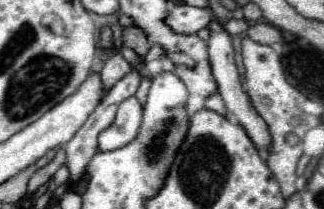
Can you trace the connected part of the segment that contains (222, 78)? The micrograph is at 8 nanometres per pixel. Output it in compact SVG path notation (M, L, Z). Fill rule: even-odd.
M211 21L209 25L211 29L211 39L209 39L209 61L211 61L211 67L213 67L213 77L219 85L219 93L225 101L225 107L227 111L231 111L237 121L243 125L243 129L247 131L247 135L251 137L251 141L259 147L259 149L269 149L271 147L271 133L269 133L269 127L267 123L261 119L261 115L255 111L255 107L251 105L251 99L249 95L245 93L243 89L243 83L241 83L241 77L239 77L239 71L237 71L237 65L235 65L235 57L233 57L233 45L231 45L231 35L223 29L223 25Z

